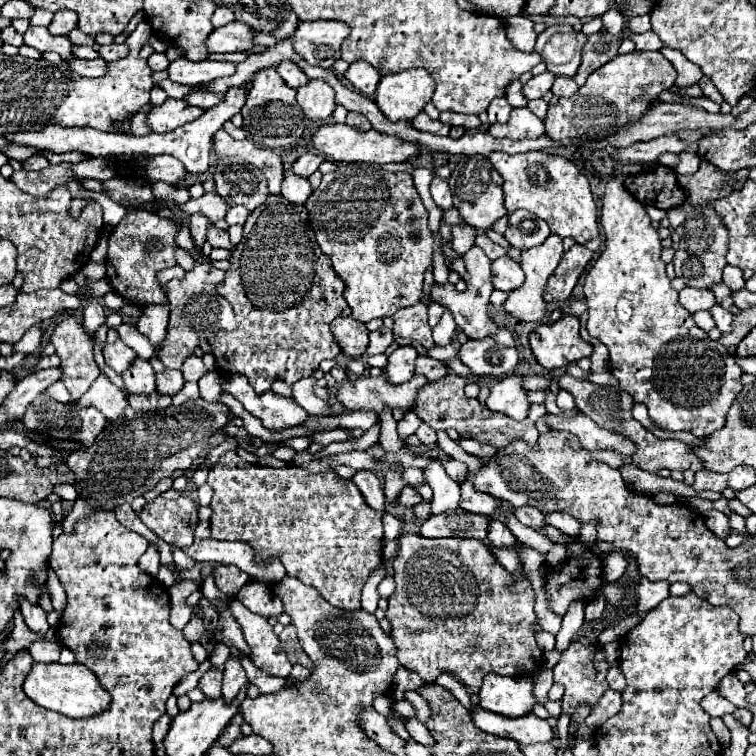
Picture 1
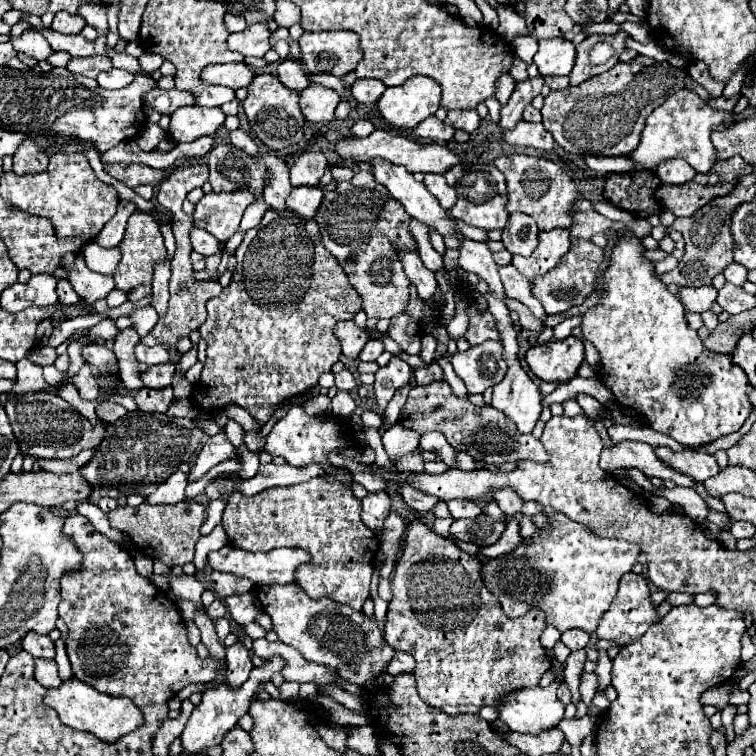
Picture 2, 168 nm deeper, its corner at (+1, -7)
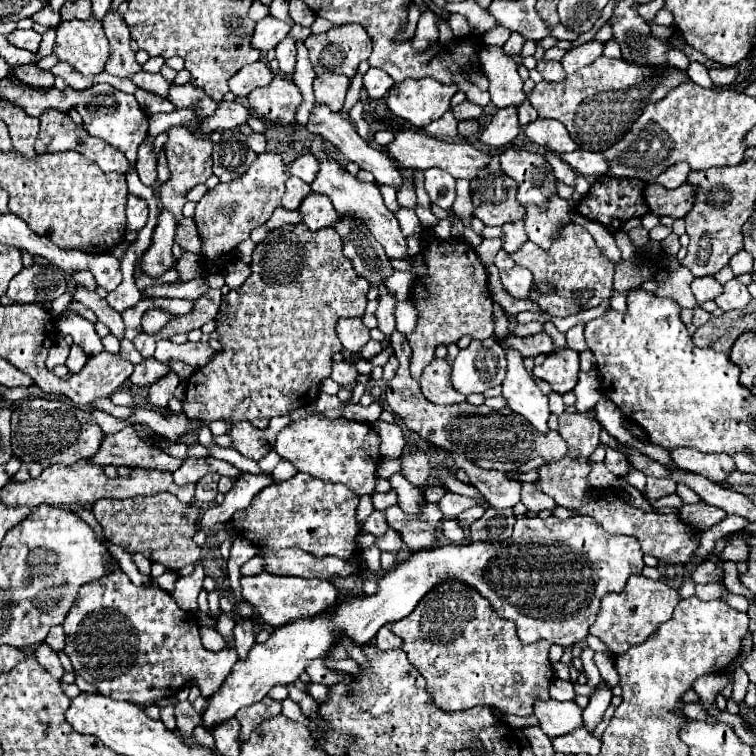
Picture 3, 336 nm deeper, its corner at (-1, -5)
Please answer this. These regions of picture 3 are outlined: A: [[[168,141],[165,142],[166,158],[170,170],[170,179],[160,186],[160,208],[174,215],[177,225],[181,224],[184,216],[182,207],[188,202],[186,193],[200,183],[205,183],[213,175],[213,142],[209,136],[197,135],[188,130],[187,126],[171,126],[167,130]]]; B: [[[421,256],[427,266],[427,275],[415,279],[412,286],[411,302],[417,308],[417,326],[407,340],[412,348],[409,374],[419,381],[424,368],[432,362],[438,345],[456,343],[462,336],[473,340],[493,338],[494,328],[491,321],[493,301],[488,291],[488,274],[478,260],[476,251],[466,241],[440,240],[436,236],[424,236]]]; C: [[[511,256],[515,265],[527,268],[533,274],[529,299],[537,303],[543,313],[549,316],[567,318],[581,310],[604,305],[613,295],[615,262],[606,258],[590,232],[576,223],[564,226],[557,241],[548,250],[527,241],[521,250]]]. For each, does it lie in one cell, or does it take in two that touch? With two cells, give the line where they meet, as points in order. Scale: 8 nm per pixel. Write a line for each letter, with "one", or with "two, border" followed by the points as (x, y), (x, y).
A: one
B: one
C: one

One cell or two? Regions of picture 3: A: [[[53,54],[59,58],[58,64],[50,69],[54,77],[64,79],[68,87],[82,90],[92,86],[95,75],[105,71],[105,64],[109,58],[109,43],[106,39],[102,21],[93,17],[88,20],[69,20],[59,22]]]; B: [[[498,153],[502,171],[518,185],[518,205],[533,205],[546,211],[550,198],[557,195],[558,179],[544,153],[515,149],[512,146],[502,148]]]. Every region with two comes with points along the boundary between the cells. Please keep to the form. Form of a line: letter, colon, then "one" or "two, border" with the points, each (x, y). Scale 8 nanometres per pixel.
A: two, border (59, 61), (67, 61), (83, 74), (94, 75)
B: one

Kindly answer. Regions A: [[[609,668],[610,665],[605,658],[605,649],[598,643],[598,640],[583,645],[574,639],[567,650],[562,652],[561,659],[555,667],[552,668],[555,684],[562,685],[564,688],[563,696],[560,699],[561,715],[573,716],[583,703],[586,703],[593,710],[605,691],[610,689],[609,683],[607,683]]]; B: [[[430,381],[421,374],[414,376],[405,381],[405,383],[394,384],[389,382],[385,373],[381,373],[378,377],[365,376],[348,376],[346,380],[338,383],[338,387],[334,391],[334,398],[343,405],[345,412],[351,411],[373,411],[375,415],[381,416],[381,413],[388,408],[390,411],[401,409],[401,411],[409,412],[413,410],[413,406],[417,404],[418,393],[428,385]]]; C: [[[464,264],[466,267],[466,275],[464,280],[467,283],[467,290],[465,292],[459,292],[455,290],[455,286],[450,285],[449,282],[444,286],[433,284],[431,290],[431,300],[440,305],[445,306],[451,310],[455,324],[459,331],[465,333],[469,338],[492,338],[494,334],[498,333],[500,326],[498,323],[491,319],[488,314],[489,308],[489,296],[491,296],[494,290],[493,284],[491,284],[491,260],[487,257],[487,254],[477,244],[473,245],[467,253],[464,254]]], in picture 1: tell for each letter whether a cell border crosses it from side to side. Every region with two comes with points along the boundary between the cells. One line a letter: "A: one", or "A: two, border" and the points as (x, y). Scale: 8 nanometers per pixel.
A: one
B: one
C: one

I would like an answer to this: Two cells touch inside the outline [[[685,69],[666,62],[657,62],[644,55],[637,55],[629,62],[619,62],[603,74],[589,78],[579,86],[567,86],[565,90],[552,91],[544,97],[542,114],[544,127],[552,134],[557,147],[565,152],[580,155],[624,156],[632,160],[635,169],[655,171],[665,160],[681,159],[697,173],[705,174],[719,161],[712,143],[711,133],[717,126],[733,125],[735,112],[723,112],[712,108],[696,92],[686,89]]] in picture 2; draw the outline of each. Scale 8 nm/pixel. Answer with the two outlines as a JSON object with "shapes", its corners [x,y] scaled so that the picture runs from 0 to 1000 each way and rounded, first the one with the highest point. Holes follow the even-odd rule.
{"shapes":[[[[843,73],[832,82],[819,82],[798,98],[779,103],[766,114],[750,114],[747,119],[730,120],[720,128],[717,151],[720,168],[730,177],[737,194],[747,201],[767,205],[825,206],[847,189],[853,159],[861,148],[880,135],[888,124],[907,118],[906,91],[881,82],[869,82],[852,73]]],[[[903,118],[888,124],[877,138],[866,143],[853,159],[847,189],[828,204],[836,212],[840,224],[866,226],[880,212],[901,210],[922,229],[933,230],[951,213],[948,198],[942,189],[940,176],[948,167],[970,165],[974,161],[972,148],[956,148],[942,143],[921,122]]]]}

